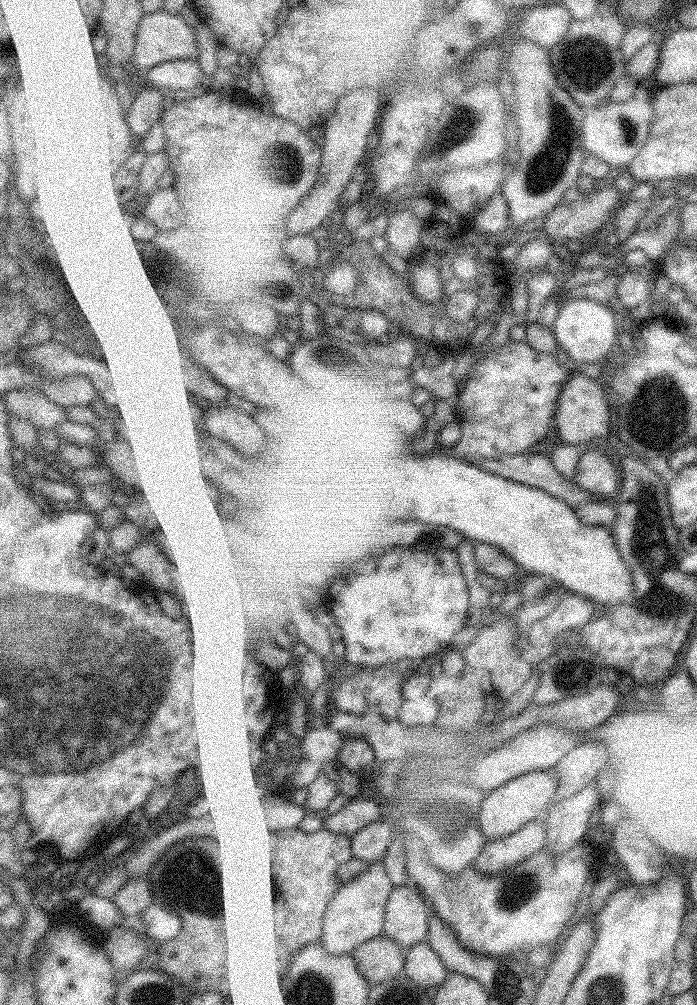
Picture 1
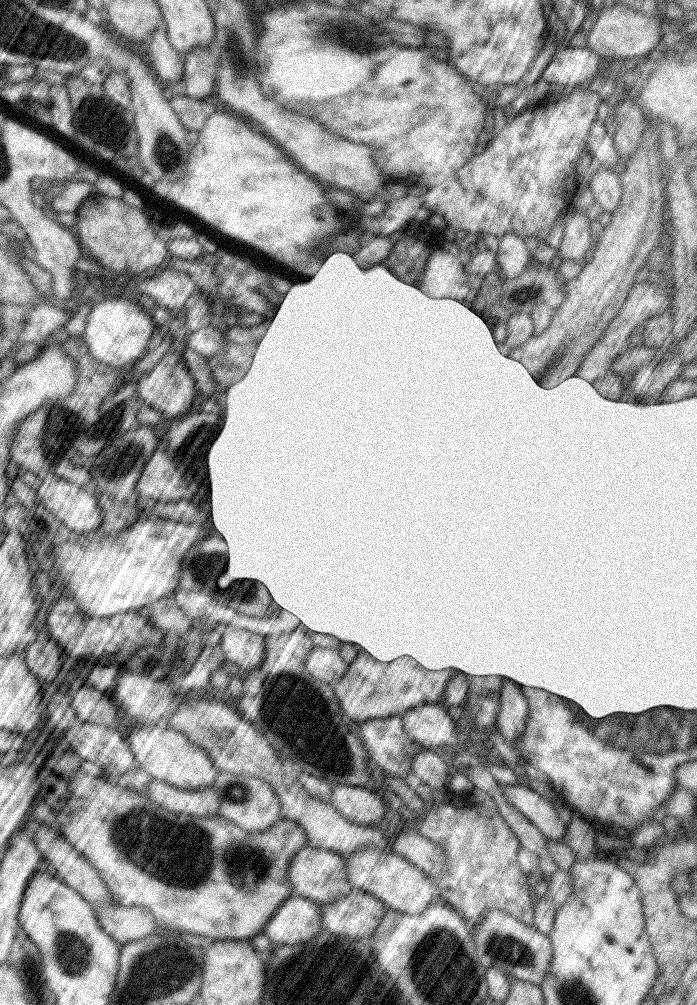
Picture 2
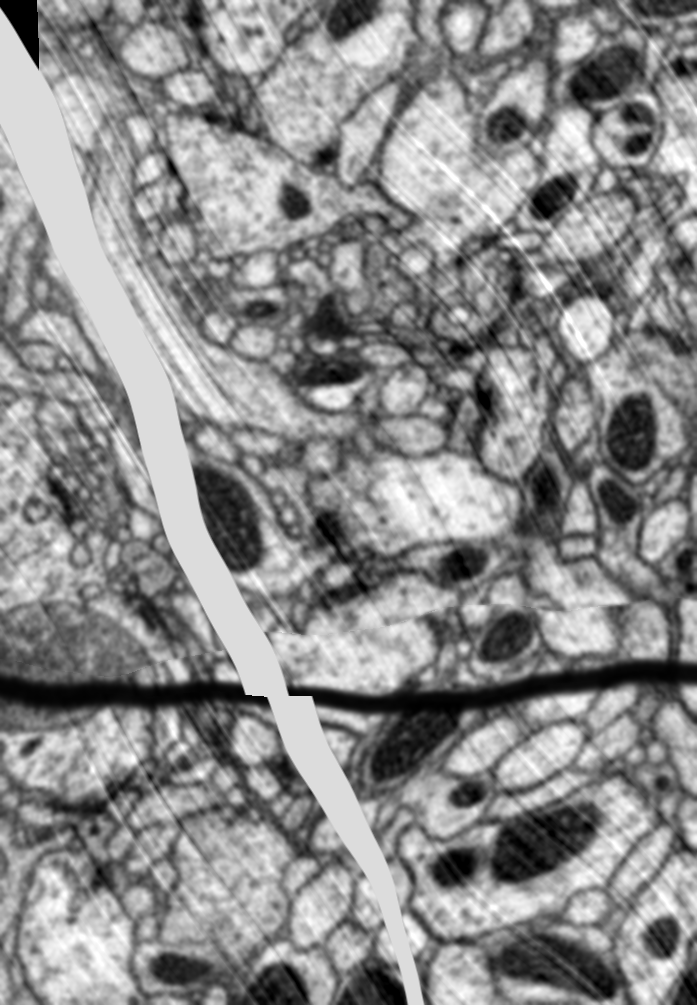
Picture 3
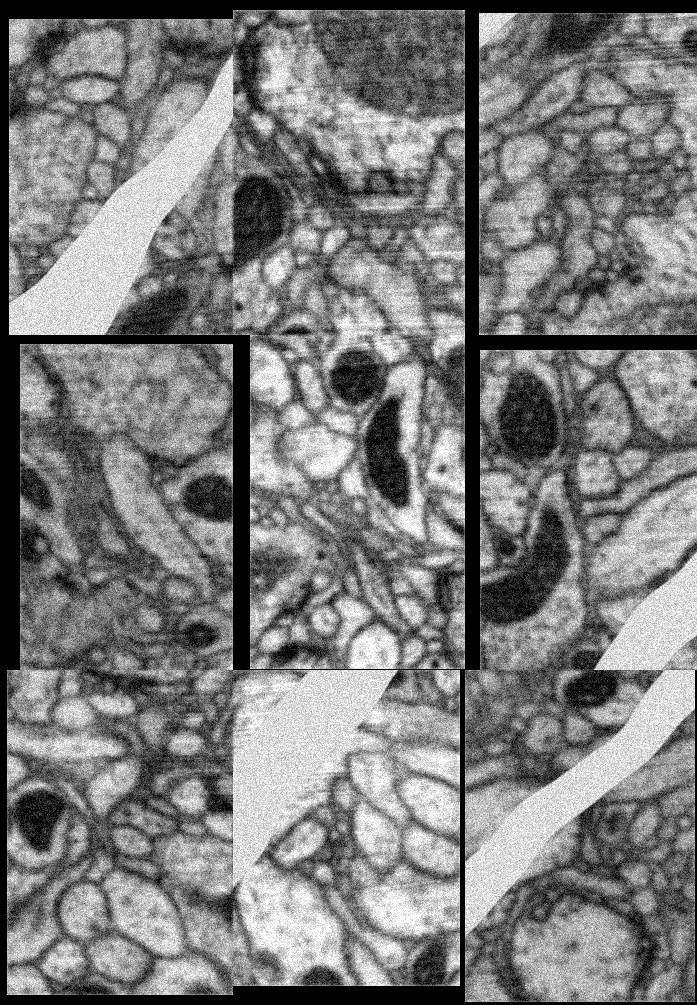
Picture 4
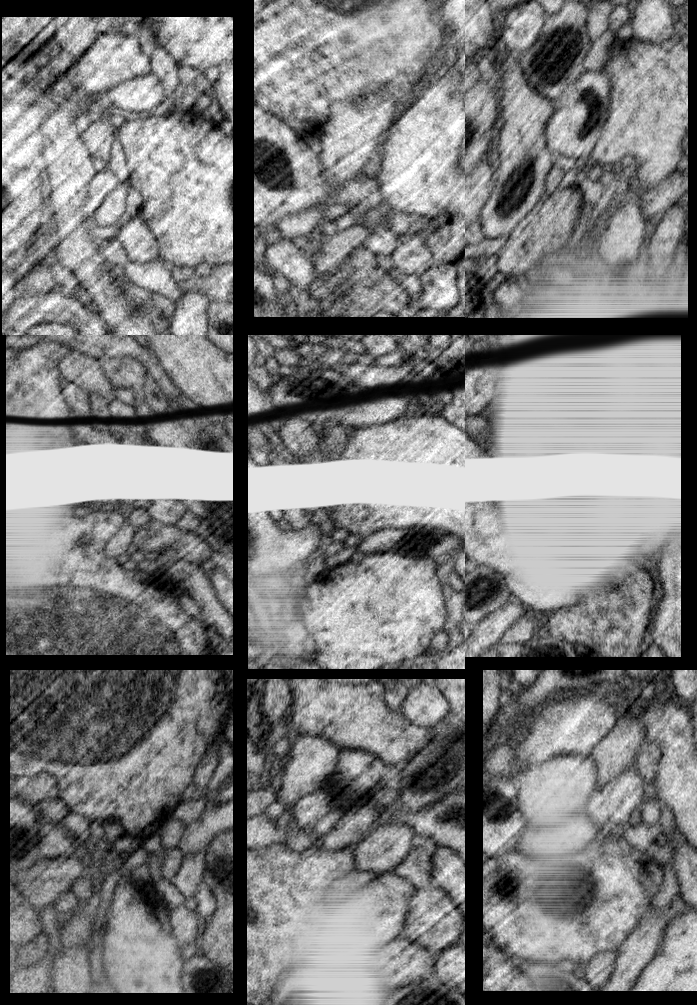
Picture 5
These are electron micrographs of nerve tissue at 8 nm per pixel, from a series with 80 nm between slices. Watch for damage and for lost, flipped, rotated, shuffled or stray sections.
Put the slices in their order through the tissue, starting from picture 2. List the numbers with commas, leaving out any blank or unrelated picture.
2, 3, 5, 1, 4

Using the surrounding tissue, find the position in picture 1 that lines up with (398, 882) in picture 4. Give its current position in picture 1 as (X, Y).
(535, 888)

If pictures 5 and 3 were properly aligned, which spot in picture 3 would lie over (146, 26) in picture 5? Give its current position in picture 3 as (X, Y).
(193, 24)

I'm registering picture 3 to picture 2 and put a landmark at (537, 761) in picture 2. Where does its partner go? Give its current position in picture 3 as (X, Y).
(144, 754)

